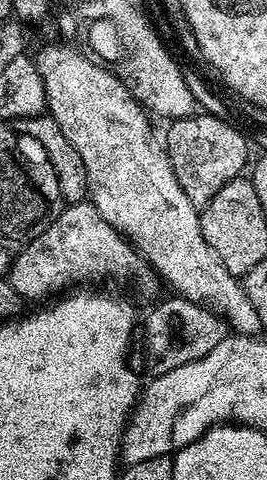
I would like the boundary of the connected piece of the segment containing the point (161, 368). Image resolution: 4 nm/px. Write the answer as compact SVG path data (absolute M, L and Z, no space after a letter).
M171 295L168 301L153 306L148 311L147 318L144 321L142 318L141 333L142 329L143 337L147 340L147 357L151 360L156 374L173 371L173 367L185 367L185 363L193 363L197 359L205 359L205 355L209 355L209 351L213 351L213 347L217 347L217 343L221 343L221 339L229 333L227 322L219 314L207 309L204 305L193 303L188 297L178 295Z

